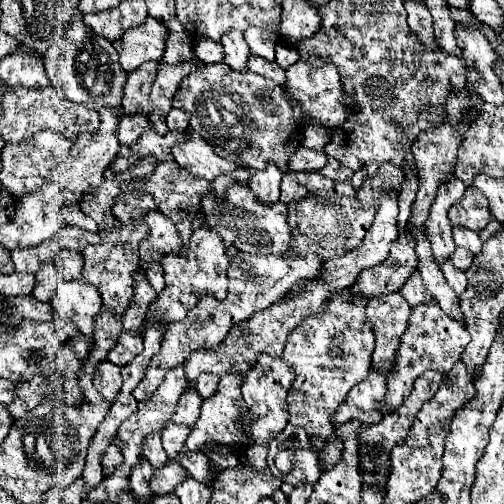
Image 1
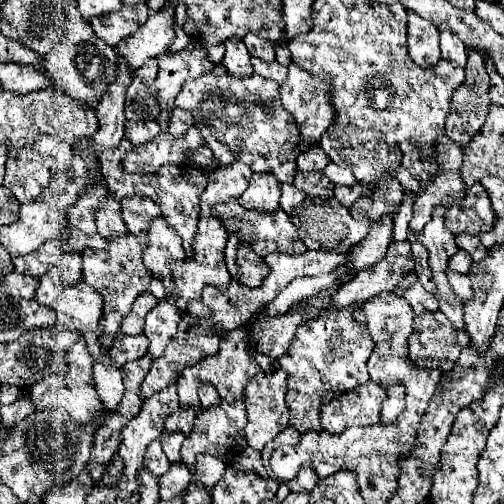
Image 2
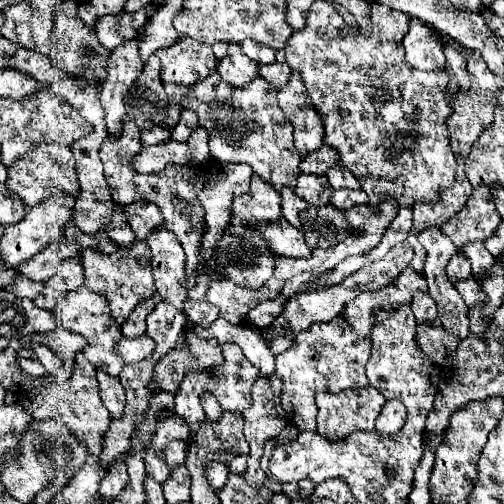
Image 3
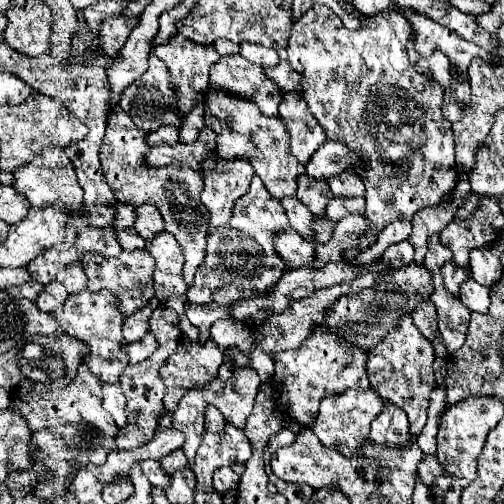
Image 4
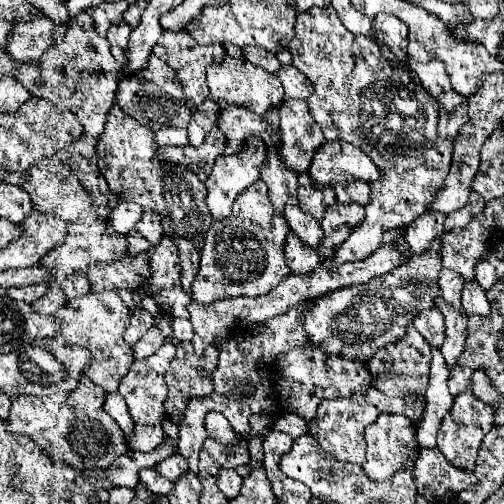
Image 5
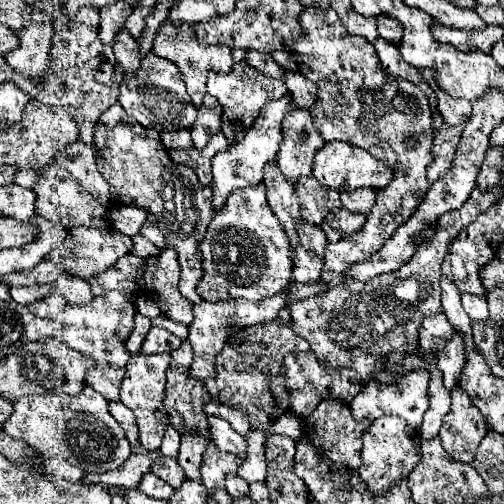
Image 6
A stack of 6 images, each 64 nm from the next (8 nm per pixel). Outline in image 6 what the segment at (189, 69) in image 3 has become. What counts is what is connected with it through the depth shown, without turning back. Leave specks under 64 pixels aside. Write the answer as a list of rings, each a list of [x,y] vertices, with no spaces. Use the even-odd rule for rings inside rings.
[[[164,22],[156,40],[154,40],[154,46],[152,46],[152,52],[160,58],[166,58],[170,60],[172,64],[178,66],[178,70],[182,72],[184,76],[184,84],[186,84],[186,90],[190,94],[190,100],[196,108],[200,108],[202,104],[202,98],[206,94],[206,76],[210,70],[216,70],[216,72],[228,72],[228,68],[232,66],[232,56],[230,56],[230,48],[224,46],[224,44],[218,44],[218,46],[200,46],[196,42],[196,36],[194,36],[194,26],[188,26],[188,24],[168,24]]]

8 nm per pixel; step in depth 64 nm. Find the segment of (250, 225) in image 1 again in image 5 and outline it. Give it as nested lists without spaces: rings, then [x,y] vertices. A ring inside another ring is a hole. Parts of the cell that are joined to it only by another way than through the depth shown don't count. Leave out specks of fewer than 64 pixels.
[[[288,234],[288,240],[284,242],[284,254],[288,260],[288,266],[292,272],[310,272],[320,264],[320,258],[314,248],[308,248],[296,234]]]

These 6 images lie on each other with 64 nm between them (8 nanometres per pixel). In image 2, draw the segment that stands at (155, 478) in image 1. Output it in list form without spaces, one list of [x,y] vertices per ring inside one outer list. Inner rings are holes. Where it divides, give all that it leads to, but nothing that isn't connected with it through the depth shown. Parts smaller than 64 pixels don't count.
[[[174,462],[170,464],[170,470],[158,478],[158,486],[160,486],[160,498],[164,500],[172,500],[176,496],[180,496],[180,492],[184,492],[184,488],[190,482],[190,472],[184,466],[184,462]]]

